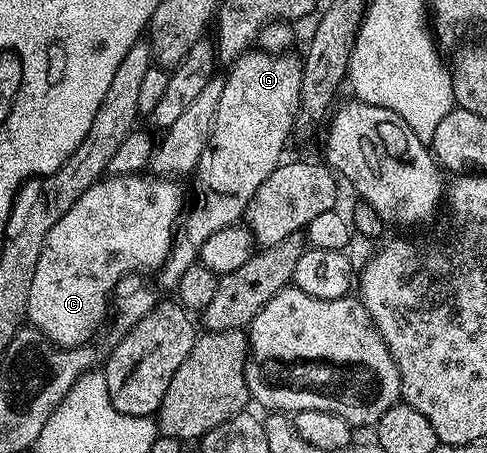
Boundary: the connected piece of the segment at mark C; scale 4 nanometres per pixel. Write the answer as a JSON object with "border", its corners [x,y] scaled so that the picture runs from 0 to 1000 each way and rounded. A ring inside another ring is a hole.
{"border":[[[294,382],[273,386],[220,386],[193,404],[183,417],[175,417],[175,426],[166,426],[166,435],[154,439],[154,448],[133,470],[133,479],[125,479],[125,488],[117,488],[117,497],[109,497],[109,506],[101,506],[101,514],[92,523],[92,541],[84,550],[84,567],[76,576],[76,603],[68,611],[68,629],[60,638],[60,673],[55,675],[55,704],[62,720],[74,722],[84,735],[92,735],[92,744],[101,744],[119,766],[166,766],[189,755],[187,737],[201,726],[218,700],[220,687],[224,695],[224,662],[230,658],[236,631],[253,618],[259,607],[271,603],[302,603],[308,589],[333,592],[343,578],[343,563],[351,554],[351,530],[357,521],[361,499],[372,481],[372,468],[378,464],[376,422],[366,413],[361,397],[351,391],[308,391]]]}

